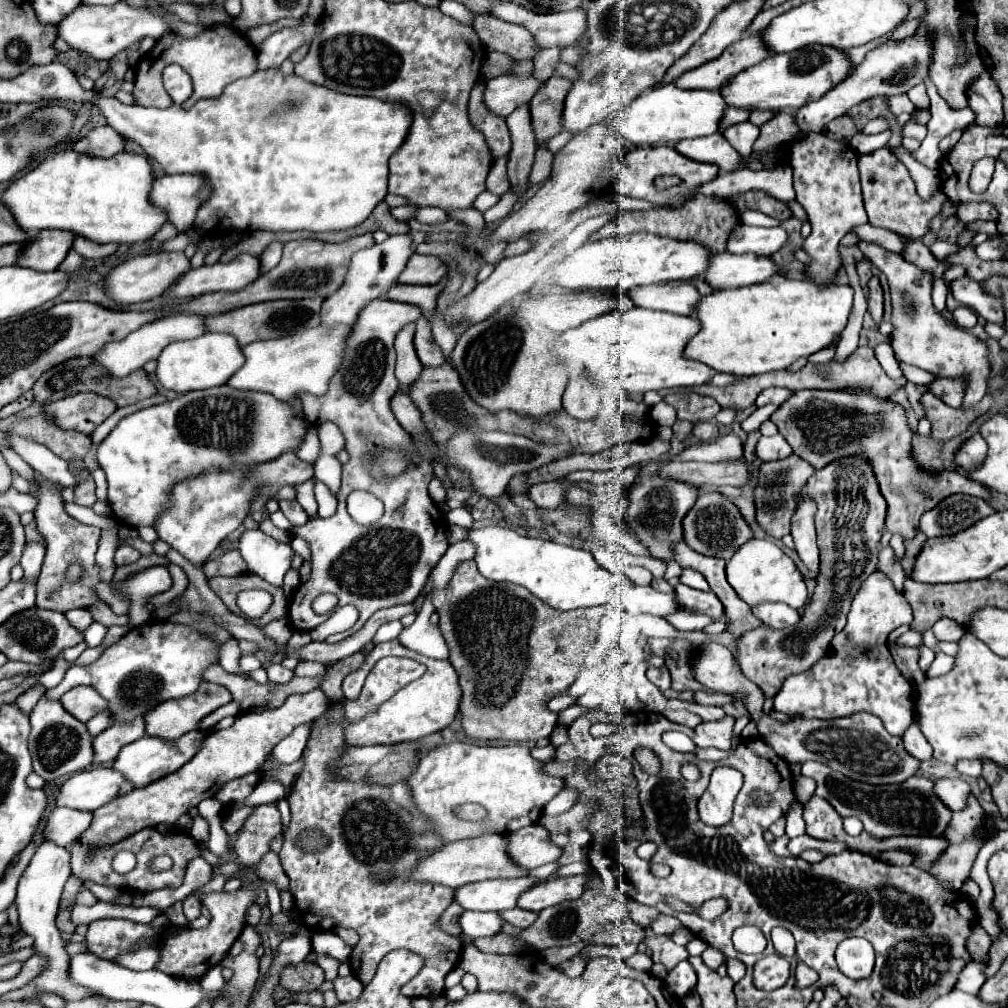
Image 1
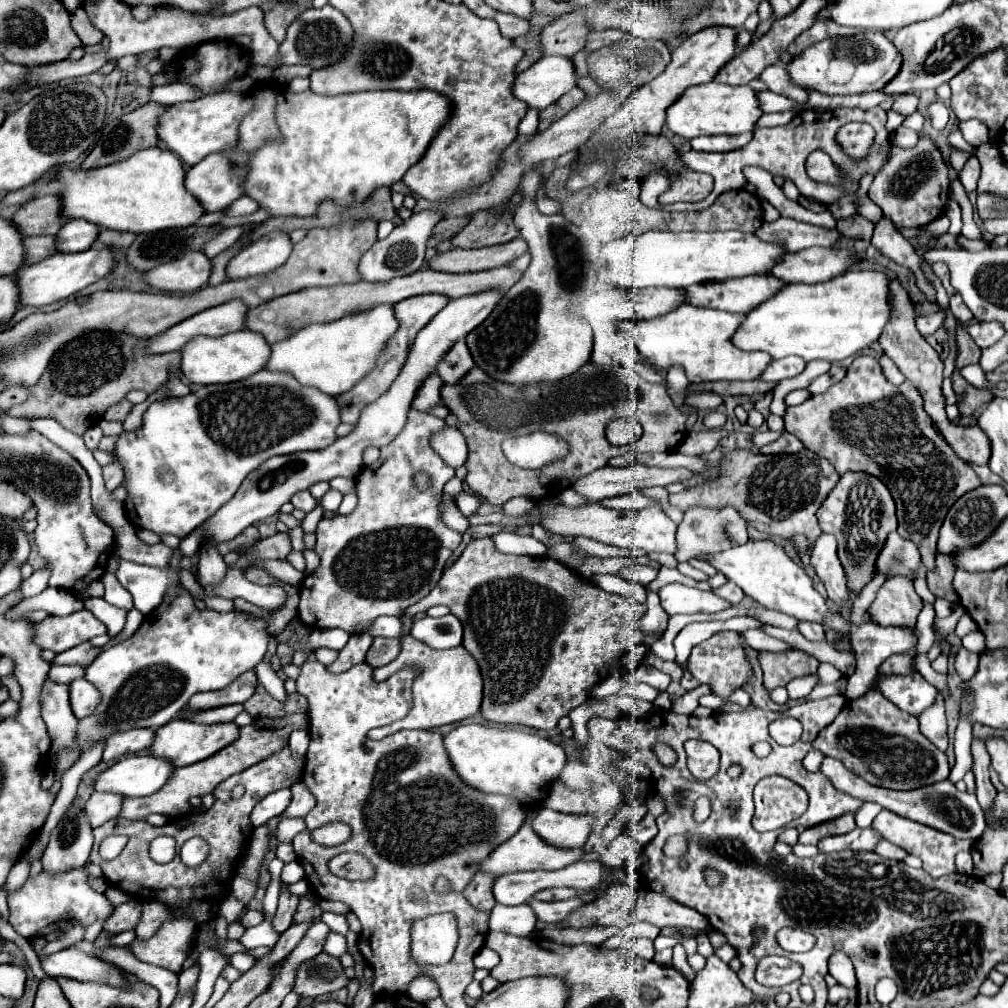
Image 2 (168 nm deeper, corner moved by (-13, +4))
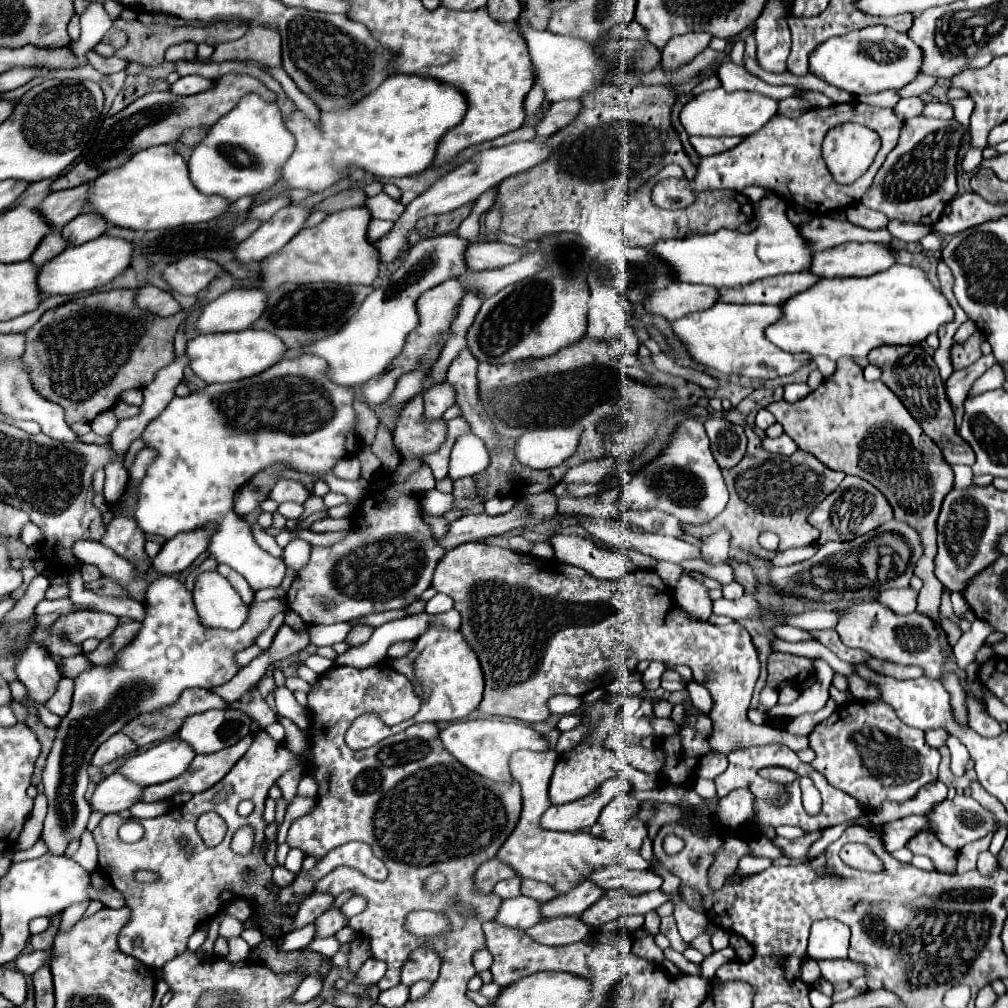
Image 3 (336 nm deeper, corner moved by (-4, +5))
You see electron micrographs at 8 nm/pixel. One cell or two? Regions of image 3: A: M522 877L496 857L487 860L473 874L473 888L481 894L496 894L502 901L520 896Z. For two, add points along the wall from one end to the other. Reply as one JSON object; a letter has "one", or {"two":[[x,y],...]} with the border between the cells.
{"A":{"two":[[516,875],[501,879],[492,888],[493,892]]}}

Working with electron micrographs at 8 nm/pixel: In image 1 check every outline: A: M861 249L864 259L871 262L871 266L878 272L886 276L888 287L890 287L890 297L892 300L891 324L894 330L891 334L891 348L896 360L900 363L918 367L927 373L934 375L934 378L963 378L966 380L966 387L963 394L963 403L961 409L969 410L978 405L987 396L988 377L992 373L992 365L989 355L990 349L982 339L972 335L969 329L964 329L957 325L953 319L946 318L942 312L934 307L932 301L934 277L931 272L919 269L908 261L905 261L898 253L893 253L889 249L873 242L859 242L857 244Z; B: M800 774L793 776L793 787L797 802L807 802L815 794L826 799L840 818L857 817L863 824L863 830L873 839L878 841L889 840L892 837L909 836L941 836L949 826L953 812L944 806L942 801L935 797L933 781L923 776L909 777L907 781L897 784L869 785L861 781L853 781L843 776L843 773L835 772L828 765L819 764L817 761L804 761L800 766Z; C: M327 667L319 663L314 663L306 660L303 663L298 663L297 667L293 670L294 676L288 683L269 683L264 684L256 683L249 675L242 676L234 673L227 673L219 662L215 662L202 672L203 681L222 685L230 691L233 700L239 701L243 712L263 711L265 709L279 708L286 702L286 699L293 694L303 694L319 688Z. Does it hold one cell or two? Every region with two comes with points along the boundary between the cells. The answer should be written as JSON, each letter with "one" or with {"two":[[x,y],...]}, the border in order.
{"A":"one","B":{"two":[[801,775],[810,776],[815,781],[815,793]]},"C":{"two":[[295,676],[309,677],[322,676]]}}

